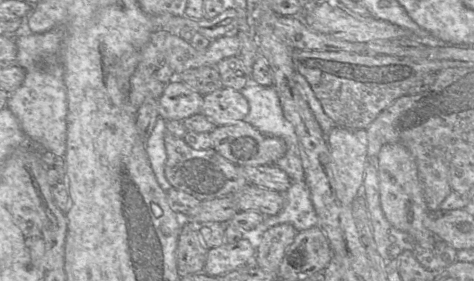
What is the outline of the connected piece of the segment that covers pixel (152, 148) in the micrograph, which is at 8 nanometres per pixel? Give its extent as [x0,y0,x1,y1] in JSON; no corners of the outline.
[145,117,172,192]

